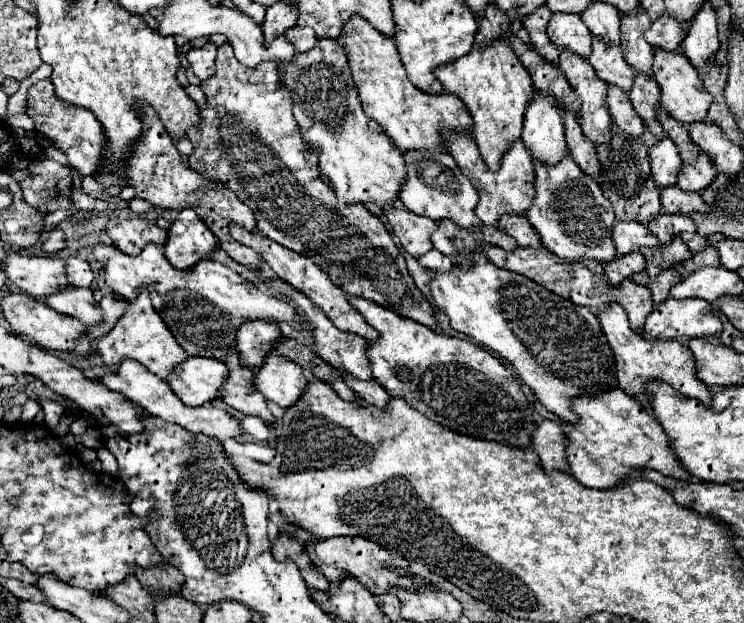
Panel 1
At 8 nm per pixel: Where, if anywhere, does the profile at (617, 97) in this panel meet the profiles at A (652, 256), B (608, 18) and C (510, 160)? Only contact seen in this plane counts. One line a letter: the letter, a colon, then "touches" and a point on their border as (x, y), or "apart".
A: apart
B: apart
C: apart

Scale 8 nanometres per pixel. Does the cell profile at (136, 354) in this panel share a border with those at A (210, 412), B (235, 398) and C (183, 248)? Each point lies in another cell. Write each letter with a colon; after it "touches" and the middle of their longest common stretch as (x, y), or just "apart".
A: touches (140, 364)
B: apart
C: apart

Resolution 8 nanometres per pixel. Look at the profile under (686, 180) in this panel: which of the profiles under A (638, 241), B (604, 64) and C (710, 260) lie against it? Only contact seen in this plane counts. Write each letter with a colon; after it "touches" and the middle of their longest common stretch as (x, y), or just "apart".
A: apart
B: apart
C: apart

